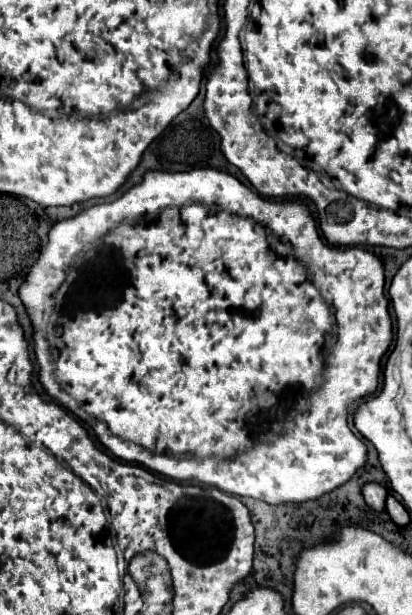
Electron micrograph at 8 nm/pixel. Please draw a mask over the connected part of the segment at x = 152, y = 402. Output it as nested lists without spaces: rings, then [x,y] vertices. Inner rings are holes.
[[[192,169],[192,171],[186,171],[186,173],[160,173],[160,171],[148,171],[146,175],[144,175],[144,179],[142,179],[142,183],[138,183],[138,185],[134,185],[132,189],[128,189],[120,199],[116,199],[116,201],[112,201],[112,203],[102,203],[102,205],[96,205],[96,207],[90,207],[90,209],[86,209],[86,211],[82,211],[82,213],[78,213],[76,217],[72,217],[72,219],[64,219],[64,221],[60,221],[60,223],[56,223],[54,227],[52,227],[52,233],[50,233],[50,241],[48,241],[48,245],[44,247],[44,253],[40,253],[40,261],[36,261],[36,265],[30,269],[30,273],[28,273],[28,277],[26,277],[26,283],[20,287],[20,299],[24,301],[24,305],[26,305],[26,309],[28,309],[28,315],[32,317],[32,323],[34,323],[34,329],[36,329],[36,333],[34,333],[34,351],[36,351],[36,359],[38,359],[38,365],[40,365],[40,381],[42,381],[42,385],[44,385],[44,389],[46,389],[46,393],[50,395],[50,397],[54,397],[54,399],[58,399],[66,409],[70,409],[74,415],[78,415],[80,419],[84,419],[88,425],[92,425],[92,429],[94,429],[94,433],[98,435],[98,439],[100,439],[100,443],[106,447],[106,449],[110,449],[118,459],[122,459],[122,461],[128,461],[128,463],[138,463],[138,465],[144,465],[144,467],[148,467],[150,471],[154,471],[154,473],[160,473],[160,475],[164,475],[164,477],[168,477],[168,479],[174,479],[174,481],[184,481],[184,483],[195,483],[198,485],[208,485],[211,487],[218,487],[220,491],[224,491],[224,493],[230,493],[230,495],[236,495],[236,497],[254,497],[254,499],[262,499],[264,503],[270,503],[270,505],[280,505],[280,503],[304,503],[304,501],[310,501],[310,499],[318,499],[320,495],[324,495],[324,493],[330,493],[332,489],[336,489],[336,487],[340,487],[344,481],[348,481],[362,465],[364,465],[364,461],[366,461],[366,445],[362,443],[362,439],[358,439],[352,431],[350,431],[350,427],[348,427],[348,411],[346,411],[346,405],[352,401],[352,399],[360,399],[360,397],[364,397],[364,395],[370,395],[370,393],[374,393],[376,391],[376,387],[378,387],[378,373],[380,373],[380,359],[382,359],[382,355],[388,351],[388,347],[390,347],[390,343],[392,343],[392,321],[390,321],[390,315],[388,315],[389,310],[389,300],[384,291],[384,269],[382,269],[382,263],[380,263],[380,259],[376,257],[376,255],[372,255],[370,251],[364,251],[364,249],[360,249],[360,247],[352,247],[352,249],[332,249],[332,247],[328,247],[328,245],[324,245],[322,243],[322,239],[318,237],[318,229],[316,229],[316,223],[314,223],[314,219],[312,219],[312,215],[308,213],[308,209],[304,207],[304,205],[300,205],[300,203],[296,203],[296,201],[286,201],[286,203],[276,203],[276,201],[266,201],[266,199],[262,199],[258,193],[254,193],[252,189],[248,189],[246,185],[242,185],[236,177],[232,177],[232,175],[228,175],[228,173],[222,173],[222,171],[218,171],[218,169]],[[148,213],[158,213],[152,222],[148,225],[144,225],[144,221],[138,221],[140,217],[144,217],[144,215],[148,215]],[[124,221],[136,221],[136,225],[122,225]],[[100,237],[104,237],[104,245],[100,247],[100,253],[102,253],[102,257],[104,257],[104,253],[106,253],[106,257],[104,259],[110,259],[110,261],[106,261],[106,263],[110,263],[112,265],[112,279],[110,279],[110,299],[104,299],[104,301],[112,301],[112,297],[120,297],[120,293],[124,293],[124,300],[121,300],[116,304],[116,307],[113,310],[101,310],[97,311],[95,309],[91,309],[88,311],[79,311],[76,313],[72,319],[66,319],[64,321],[64,325],[58,325],[54,331],[52,331],[52,337],[48,337],[48,331],[46,331],[46,327],[48,327],[48,322],[50,320],[51,314],[54,312],[54,308],[56,308],[56,303],[54,300],[54,293],[64,282],[64,277],[66,277],[66,267],[70,267],[72,265],[72,261],[74,261],[74,257],[82,251],[82,247],[84,247],[84,243],[96,243]],[[238,257],[242,257],[242,263],[244,265],[238,265],[238,263],[232,263],[232,261],[238,261]],[[130,273],[132,276],[132,285],[129,285],[126,289],[124,289],[124,281],[130,281]],[[308,277],[310,277],[310,281],[318,287],[318,291],[322,293],[322,297],[326,299],[326,303],[332,307],[332,313],[334,313],[334,317],[336,317],[336,325],[338,326],[338,335],[335,340],[332,342],[329,347],[330,353],[327,354],[326,358],[326,367],[324,367],[324,345],[328,345],[328,333],[332,333],[332,315],[328,313],[328,305],[324,305],[324,299],[320,297],[320,293],[316,293],[316,287],[308,281]]]

